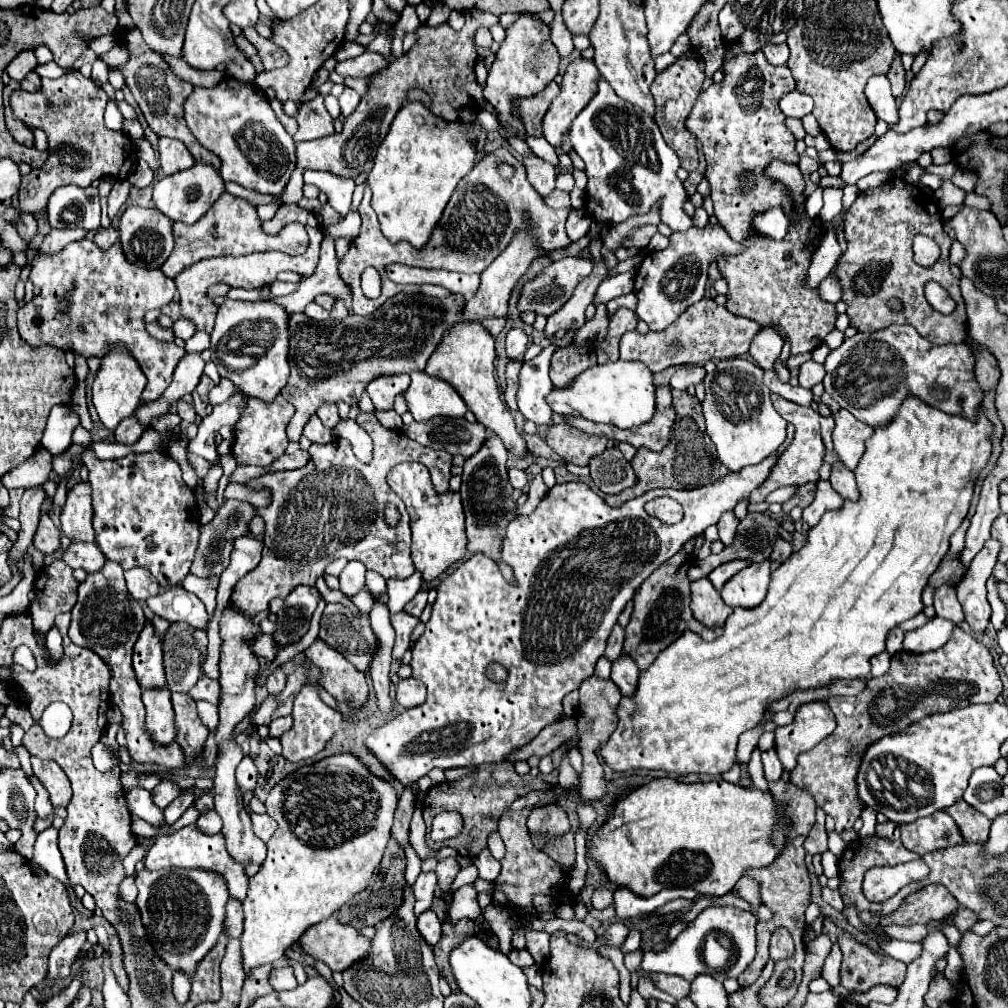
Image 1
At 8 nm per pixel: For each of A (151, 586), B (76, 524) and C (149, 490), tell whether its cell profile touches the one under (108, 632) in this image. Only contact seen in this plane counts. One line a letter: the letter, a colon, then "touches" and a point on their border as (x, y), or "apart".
A: touches (128, 589)
B: apart
C: touches (116, 562)

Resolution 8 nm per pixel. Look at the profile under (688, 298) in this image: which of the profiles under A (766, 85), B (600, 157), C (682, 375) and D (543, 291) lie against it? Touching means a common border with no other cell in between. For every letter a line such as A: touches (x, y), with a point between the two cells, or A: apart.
A: touches (729, 234)
B: touches (683, 230)
C: apart
D: apart

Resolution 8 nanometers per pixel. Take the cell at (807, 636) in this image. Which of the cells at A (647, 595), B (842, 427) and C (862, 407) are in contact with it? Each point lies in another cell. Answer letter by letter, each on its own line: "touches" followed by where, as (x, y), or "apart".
A: touches (675, 640)
B: touches (864, 451)
C: touches (931, 405)

